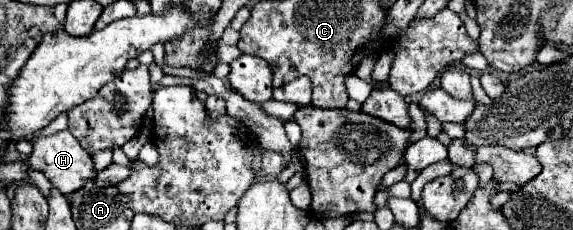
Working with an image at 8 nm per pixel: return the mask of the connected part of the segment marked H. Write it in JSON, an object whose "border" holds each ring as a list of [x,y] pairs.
{"border":[[[58,132],[54,136],[46,136],[46,138],[32,138],[32,146],[34,152],[30,154],[28,162],[32,164],[34,170],[40,170],[52,186],[58,188],[58,192],[62,192],[64,196],[70,196],[72,192],[80,190],[84,186],[86,180],[94,180],[96,178],[96,170],[94,170],[94,162],[88,156],[88,152],[84,152],[84,148],[80,146],[80,142],[68,132]]]}

